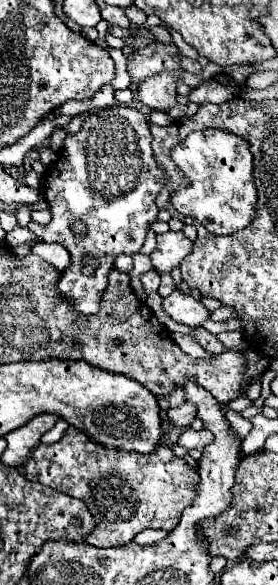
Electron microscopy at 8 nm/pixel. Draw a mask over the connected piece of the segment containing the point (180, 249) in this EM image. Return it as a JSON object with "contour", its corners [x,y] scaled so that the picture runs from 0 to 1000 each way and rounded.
{"contour":[[[601,395],[586,402],[565,402],[565,426],[543,432],[558,463],[608,467],[687,432],[687,422],[694,412],[673,409],[658,395]]]}

